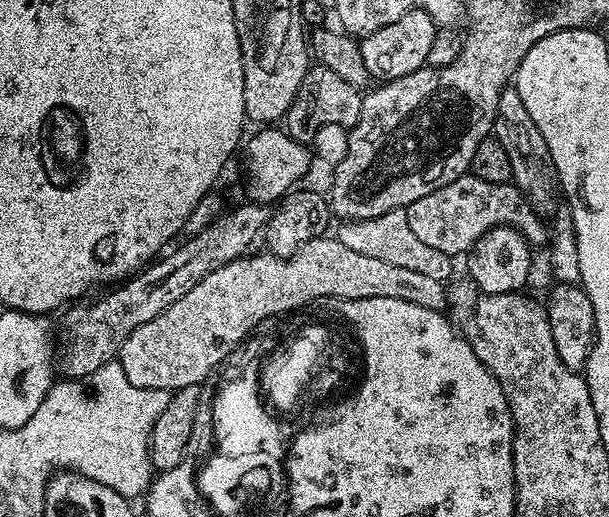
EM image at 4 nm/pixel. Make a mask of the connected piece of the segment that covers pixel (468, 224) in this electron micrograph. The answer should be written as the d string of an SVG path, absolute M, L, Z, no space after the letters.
M464 175L453 179L453 183L445 183L445 187L437 191L429 191L429 195L407 206L405 212L413 235L417 235L421 243L448 255L470 254L477 239L498 225L516 229L532 247L546 246L549 241L549 229L544 218L535 212L534 207L528 204L523 194L511 183L489 183L485 179Z

